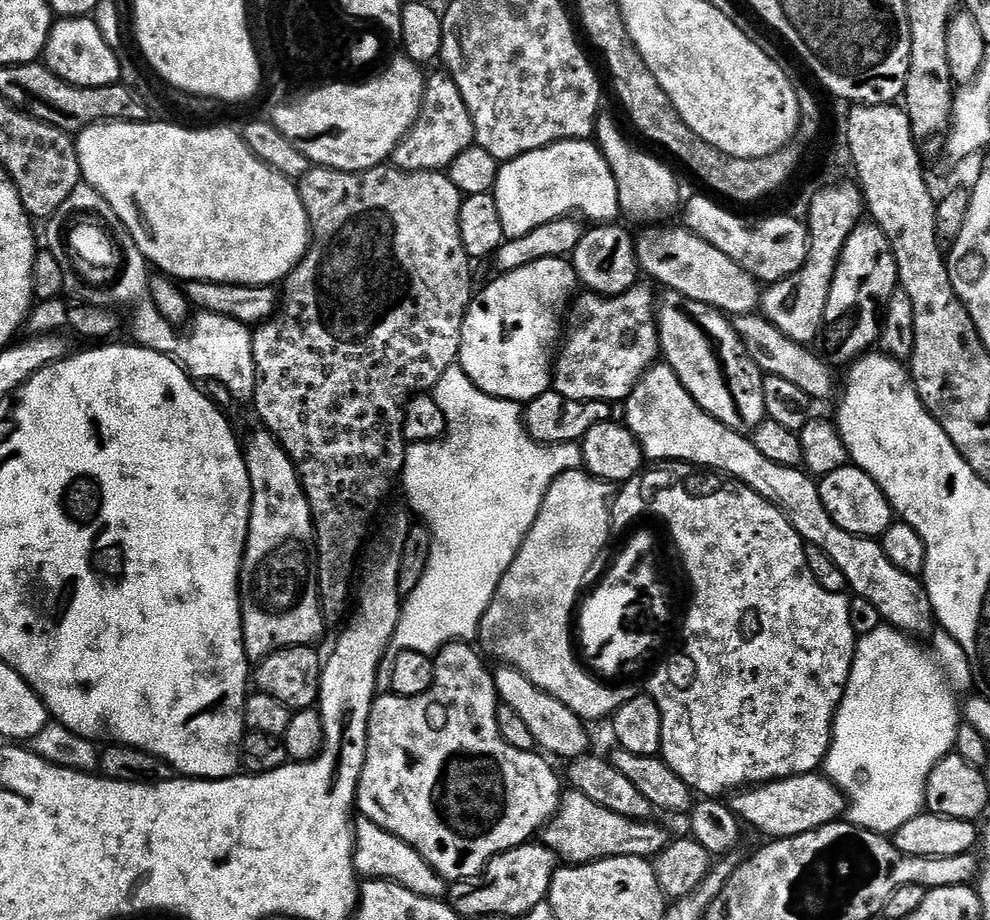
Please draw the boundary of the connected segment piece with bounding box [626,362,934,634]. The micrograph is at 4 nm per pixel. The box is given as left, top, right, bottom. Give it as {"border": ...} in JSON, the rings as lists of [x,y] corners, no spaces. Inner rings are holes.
{"border":[[[657,363],[644,373],[636,383],[636,389],[628,396],[626,407],[626,426],[644,447],[645,457],[649,461],[682,460],[678,462],[727,474],[731,479],[750,486],[788,517],[805,545],[818,546],[818,550],[826,550],[826,554],[834,558],[838,570],[846,574],[849,589],[855,595],[866,598],[866,602],[874,602],[874,606],[878,606],[881,621],[899,628],[905,634],[928,632],[932,624],[934,628],[932,603],[923,583],[917,577],[898,570],[898,566],[886,558],[883,543],[866,536],[851,536],[842,530],[842,526],[830,518],[826,506],[822,506],[820,485],[807,471],[770,462],[770,458],[758,454],[747,435],[727,428],[706,414],[706,410],[694,402],[667,363]]]}

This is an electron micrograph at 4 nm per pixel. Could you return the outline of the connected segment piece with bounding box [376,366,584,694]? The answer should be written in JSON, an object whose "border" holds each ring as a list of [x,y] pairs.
{"border":[[[454,366],[450,370],[446,370],[446,374],[442,374],[442,378],[436,383],[434,395],[448,423],[448,431],[443,438],[438,440],[427,440],[424,444],[408,444],[408,452],[404,456],[404,470],[402,473],[402,488],[404,484],[404,492],[408,495],[408,504],[420,515],[417,517],[430,530],[432,549],[430,550],[430,558],[426,566],[426,574],[422,574],[422,582],[418,582],[415,590],[403,601],[400,609],[398,630],[394,630],[391,650],[385,654],[384,660],[380,664],[378,678],[376,679],[376,690],[380,694],[389,691],[390,678],[394,674],[394,658],[396,657],[396,653],[405,652],[406,650],[418,650],[420,652],[423,648],[428,648],[435,654],[448,644],[471,641],[479,633],[482,618],[486,614],[488,607],[492,605],[492,599],[502,582],[502,578],[506,574],[506,570],[514,562],[514,558],[518,554],[518,550],[522,546],[526,534],[532,528],[532,523],[536,521],[536,515],[542,506],[546,490],[563,472],[574,472],[584,468],[584,450],[579,443],[539,444],[525,427],[524,413],[517,401],[499,400],[490,394],[486,394],[481,388],[474,386],[472,379],[458,366]]]}

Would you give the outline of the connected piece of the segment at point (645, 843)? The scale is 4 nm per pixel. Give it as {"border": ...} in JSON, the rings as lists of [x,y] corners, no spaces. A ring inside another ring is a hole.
{"border":[[[568,790],[561,795],[560,809],[542,829],[542,843],[561,861],[575,866],[615,856],[655,858],[668,847],[670,836],[656,822],[628,820],[622,814],[614,814],[614,810],[598,806],[598,802],[590,802],[586,794]]]}

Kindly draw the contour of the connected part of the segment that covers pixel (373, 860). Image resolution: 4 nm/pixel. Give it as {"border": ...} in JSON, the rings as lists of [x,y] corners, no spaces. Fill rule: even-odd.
{"border":[[[357,815],[354,820],[354,851],[352,864],[361,877],[370,880],[389,880],[398,886],[402,886],[422,898],[431,900],[444,900],[446,896],[446,881],[437,874],[434,866],[414,850],[402,838],[390,834],[390,830],[382,830],[370,818]]]}

